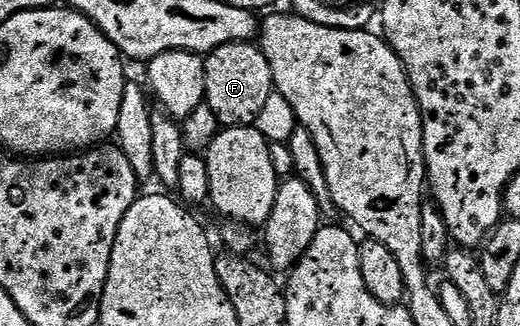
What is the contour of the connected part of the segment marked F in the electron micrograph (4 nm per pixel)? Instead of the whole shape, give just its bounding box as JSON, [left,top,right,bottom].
[204,43,273,129]

